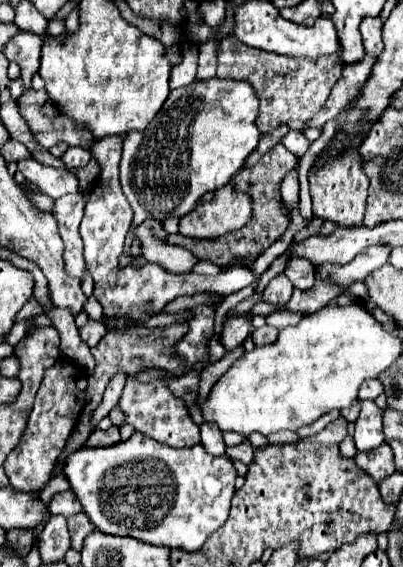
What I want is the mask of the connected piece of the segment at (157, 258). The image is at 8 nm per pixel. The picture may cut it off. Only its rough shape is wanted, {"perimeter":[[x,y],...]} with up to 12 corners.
{"perimeter":[[159,220],[133,230],[147,262],[189,274],[199,260],[167,244]]}

